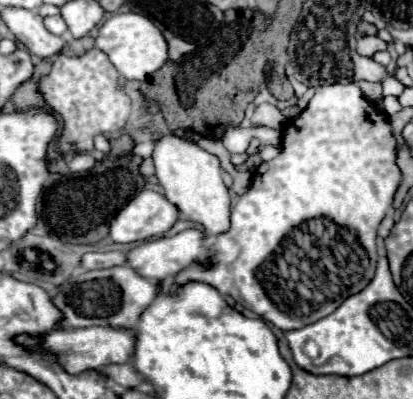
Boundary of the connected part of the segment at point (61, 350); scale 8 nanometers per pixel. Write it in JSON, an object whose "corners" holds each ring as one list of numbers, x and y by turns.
{"corners":[[91,326,91,328,71,328,71,330,53,330,45,334,41,340,33,340,31,336,19,336,17,342,25,348,35,348,43,344,49,352,57,354,61,366,69,374,81,374,83,370,97,370,105,364,129,362,135,354,135,330,129,328,107,328,107,326]]}

